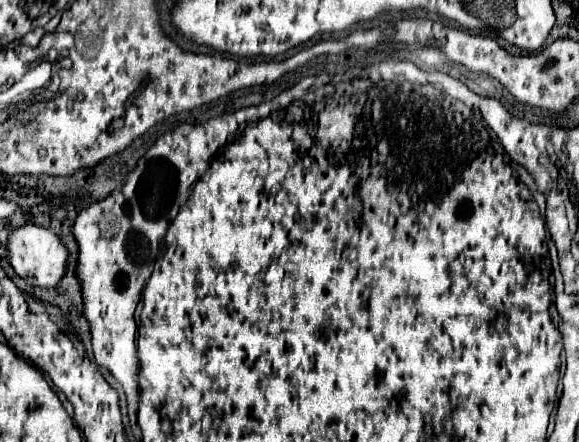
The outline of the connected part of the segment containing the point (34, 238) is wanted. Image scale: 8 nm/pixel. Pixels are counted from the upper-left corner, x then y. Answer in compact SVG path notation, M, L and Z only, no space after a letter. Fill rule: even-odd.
M25 222L19 228L11 230L9 236L7 236L5 254L7 254L7 260L13 266L13 270L27 284L55 288L57 282L65 274L65 264L67 264L67 250L65 250L65 246L59 242L59 238L51 230L47 230L43 226L37 226L37 224Z

